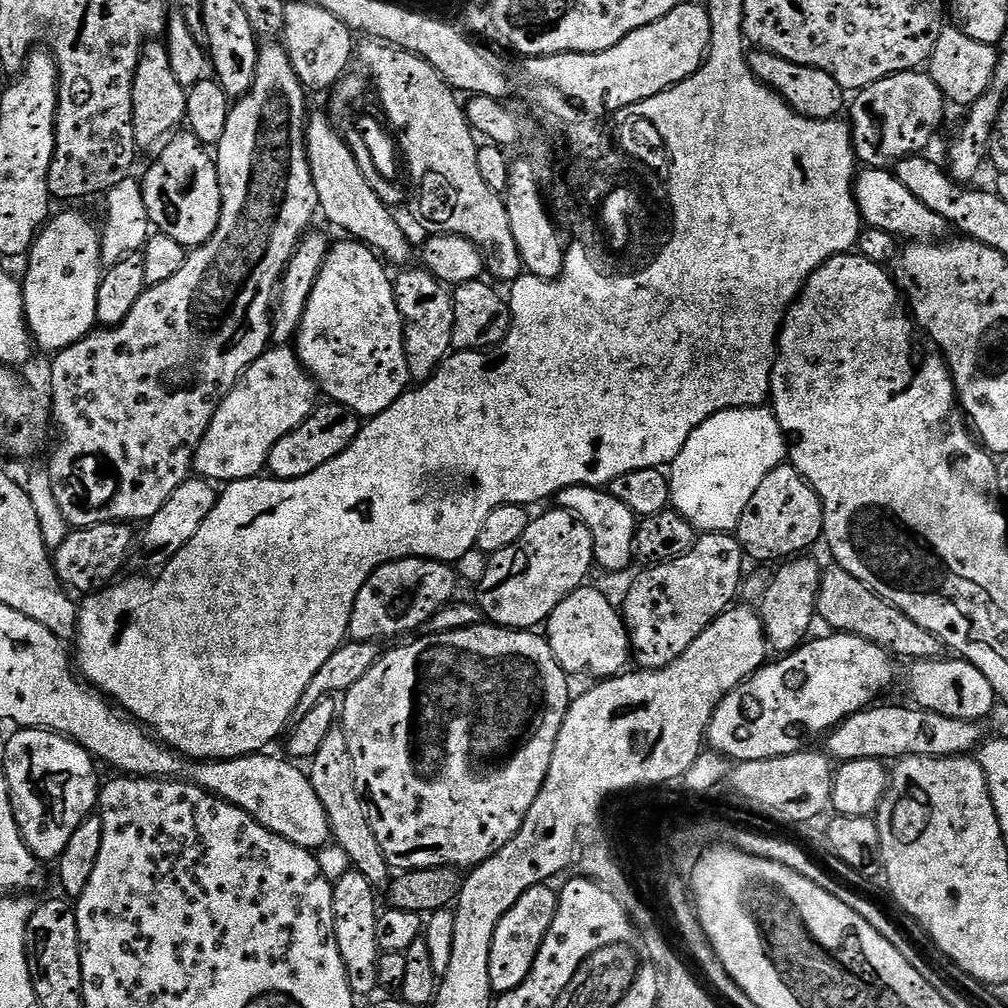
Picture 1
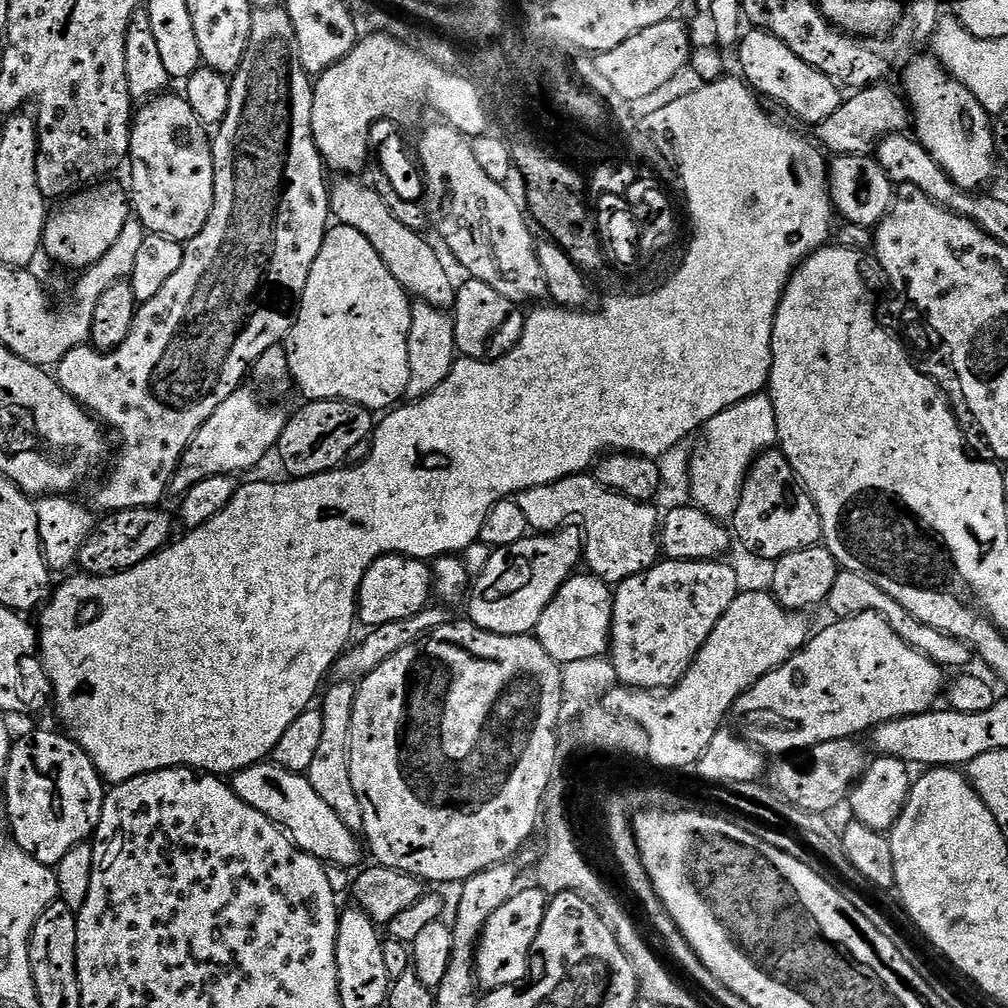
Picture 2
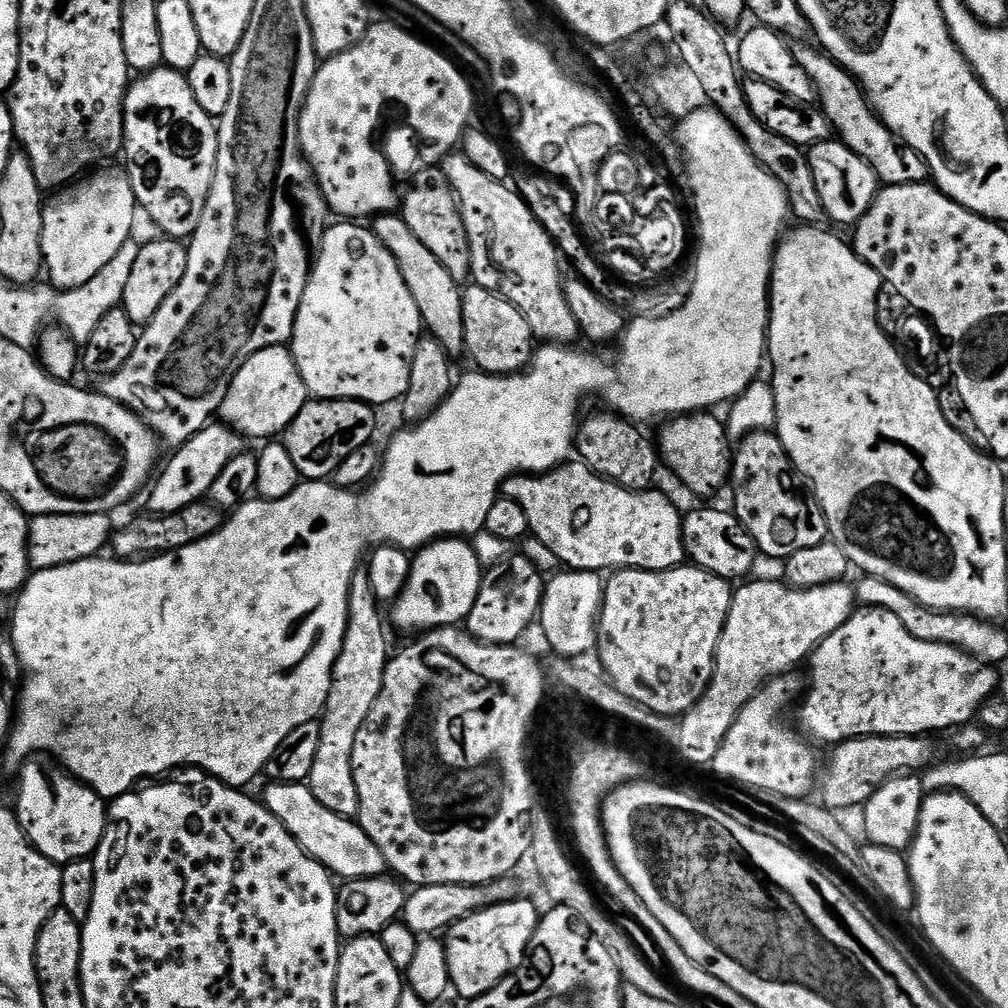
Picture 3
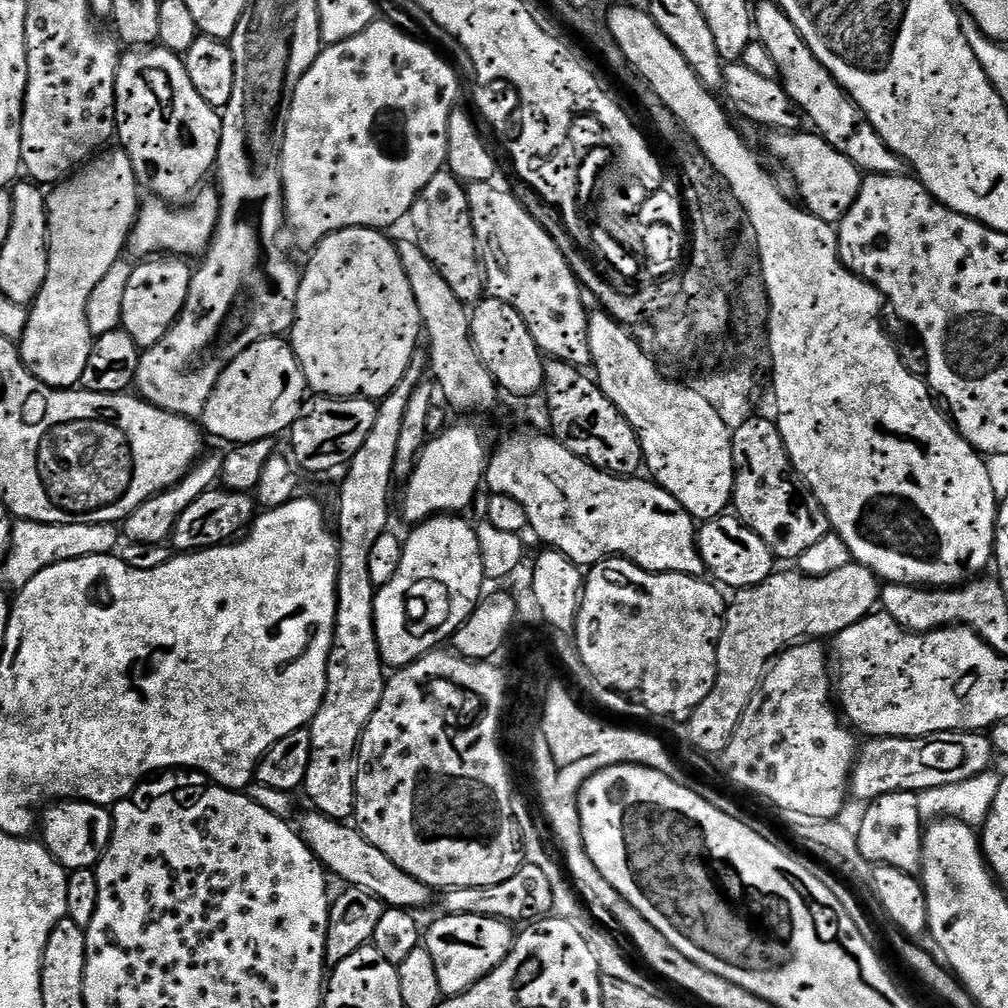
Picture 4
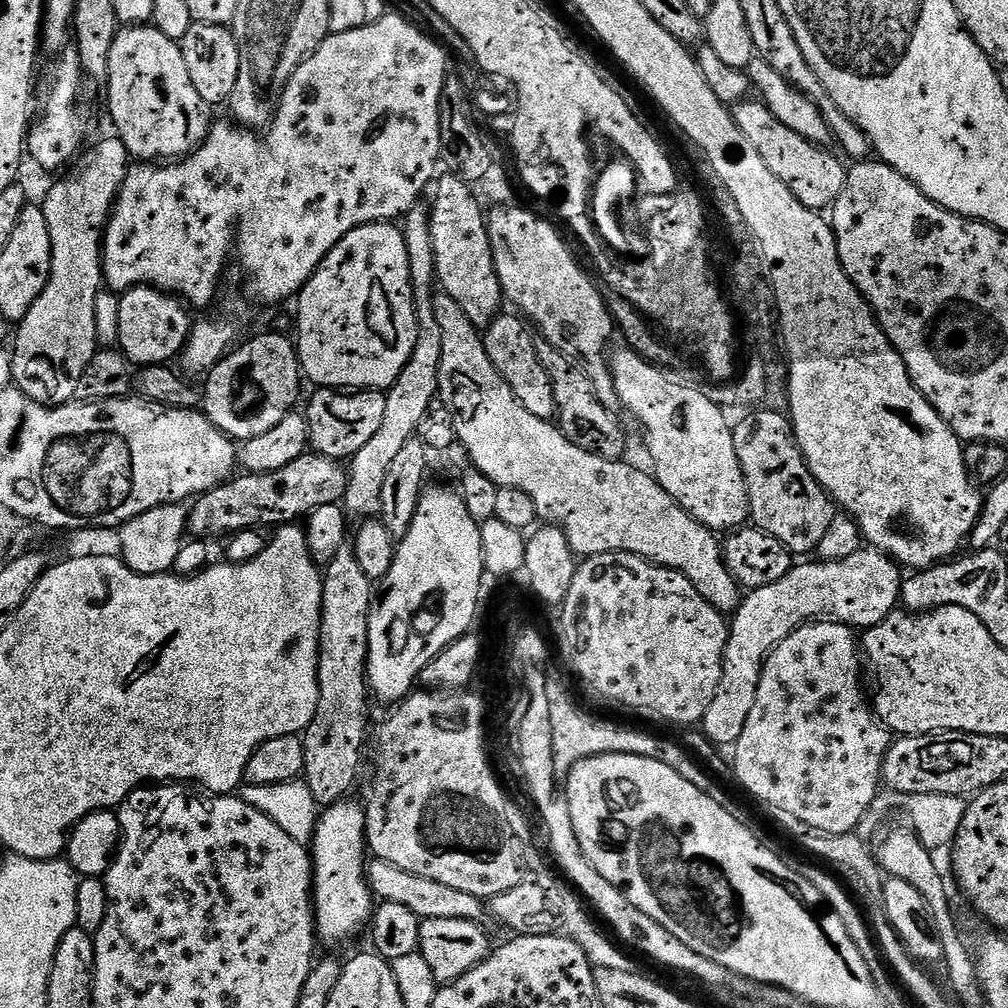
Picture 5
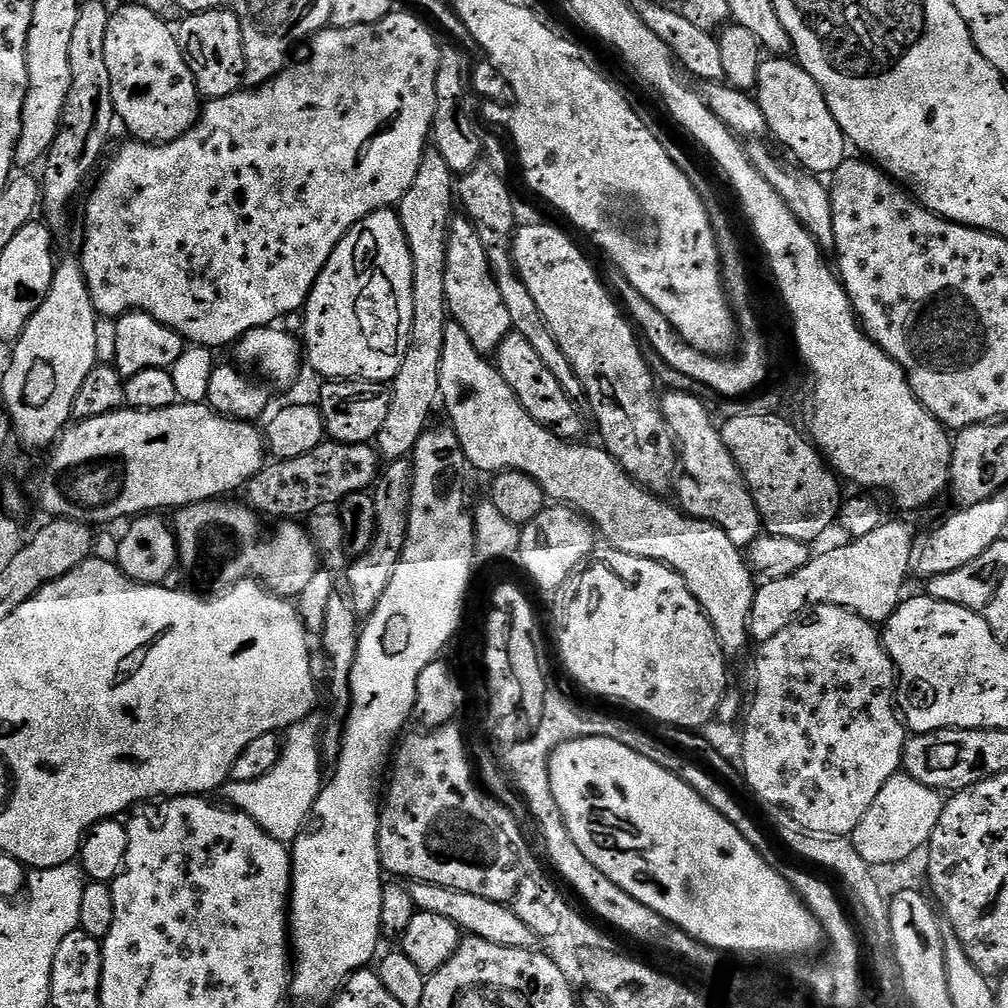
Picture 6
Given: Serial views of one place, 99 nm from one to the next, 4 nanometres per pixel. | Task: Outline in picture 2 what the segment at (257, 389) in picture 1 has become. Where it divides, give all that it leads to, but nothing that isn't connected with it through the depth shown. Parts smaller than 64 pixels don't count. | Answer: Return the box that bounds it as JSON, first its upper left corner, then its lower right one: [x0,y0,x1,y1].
[171,386,288,494]

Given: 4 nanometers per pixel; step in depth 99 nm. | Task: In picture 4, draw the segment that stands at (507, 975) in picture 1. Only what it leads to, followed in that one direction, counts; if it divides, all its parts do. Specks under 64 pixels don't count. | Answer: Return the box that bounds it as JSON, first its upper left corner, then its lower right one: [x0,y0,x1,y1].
[422,916,514,997]

